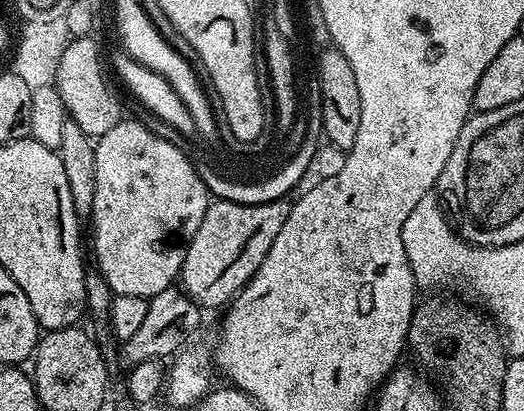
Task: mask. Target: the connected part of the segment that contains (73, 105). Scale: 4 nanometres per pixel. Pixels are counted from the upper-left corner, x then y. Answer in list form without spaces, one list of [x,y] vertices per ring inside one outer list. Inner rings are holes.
[[[92,36],[75,37],[68,42],[61,55],[56,58],[55,84],[65,104],[68,120],[82,128],[89,138],[107,135],[123,119],[121,105],[115,94],[109,90],[109,81],[101,70],[101,53]]]

